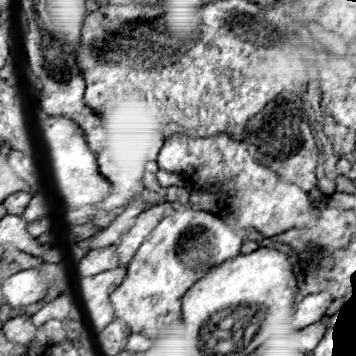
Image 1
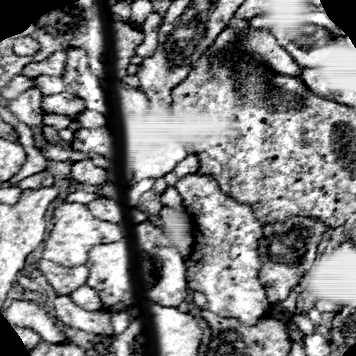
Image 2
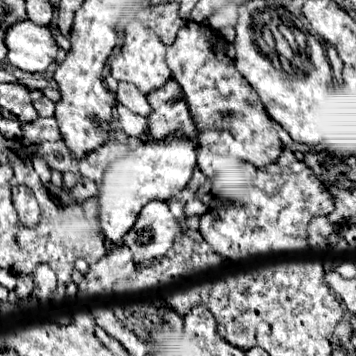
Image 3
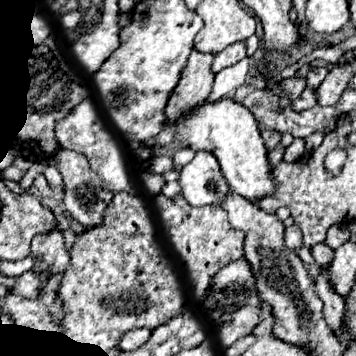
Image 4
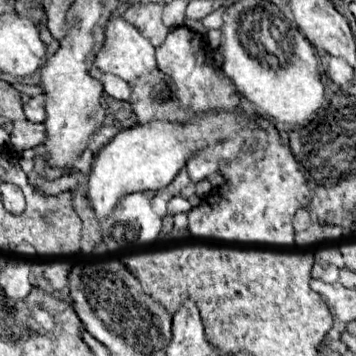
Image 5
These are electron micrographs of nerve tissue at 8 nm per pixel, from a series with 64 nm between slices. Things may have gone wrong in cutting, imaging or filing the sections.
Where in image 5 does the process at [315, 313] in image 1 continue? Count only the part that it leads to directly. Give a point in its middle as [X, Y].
[338, 70]

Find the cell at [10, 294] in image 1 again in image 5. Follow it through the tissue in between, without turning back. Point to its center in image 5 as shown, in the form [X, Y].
[12, 43]

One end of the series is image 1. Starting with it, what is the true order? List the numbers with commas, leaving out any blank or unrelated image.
1, 2, 4, 3, 5

